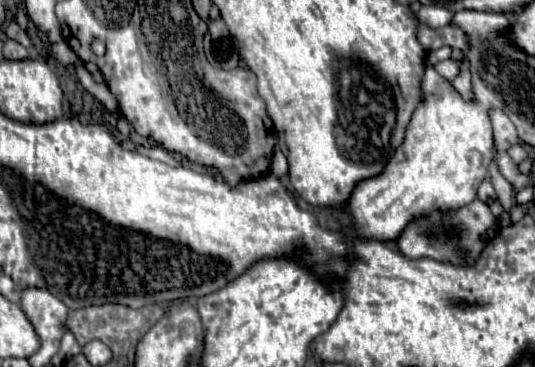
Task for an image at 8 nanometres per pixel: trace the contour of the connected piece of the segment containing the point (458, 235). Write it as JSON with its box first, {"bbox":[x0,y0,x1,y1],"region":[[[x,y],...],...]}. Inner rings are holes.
{"bbox":[395,199,497,267],"region":[[[475,199],[457,211],[431,211],[419,217],[419,221],[409,221],[403,233],[395,239],[397,249],[409,259],[435,259],[455,267],[473,267],[481,257],[483,249],[489,245],[485,239],[487,231],[497,231],[497,217],[491,213],[489,205]]]}

